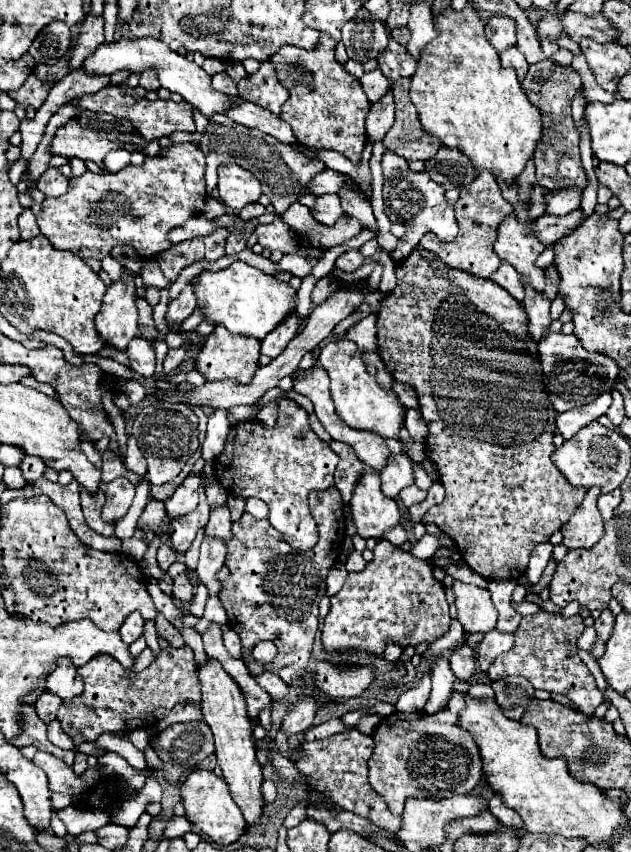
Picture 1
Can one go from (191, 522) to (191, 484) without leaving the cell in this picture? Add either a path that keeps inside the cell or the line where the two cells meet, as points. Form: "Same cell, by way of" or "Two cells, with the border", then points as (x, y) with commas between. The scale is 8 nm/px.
Two cells, with the border (169, 520), (175, 519), (177, 516), (183, 514), (188, 514), (189, 512), (195, 510), (195, 508), (197, 508), (198, 506), (199, 491), (202, 488)

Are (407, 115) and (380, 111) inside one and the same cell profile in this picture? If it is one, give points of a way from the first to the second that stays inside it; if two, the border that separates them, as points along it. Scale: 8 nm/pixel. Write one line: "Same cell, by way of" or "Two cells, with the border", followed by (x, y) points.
Two cells, with the border (383, 141), (385, 134), (387, 134), (387, 132), (389, 132), (389, 130), (393, 127), (395, 121), (396, 106), (394, 103), (394, 96), (391, 87)

